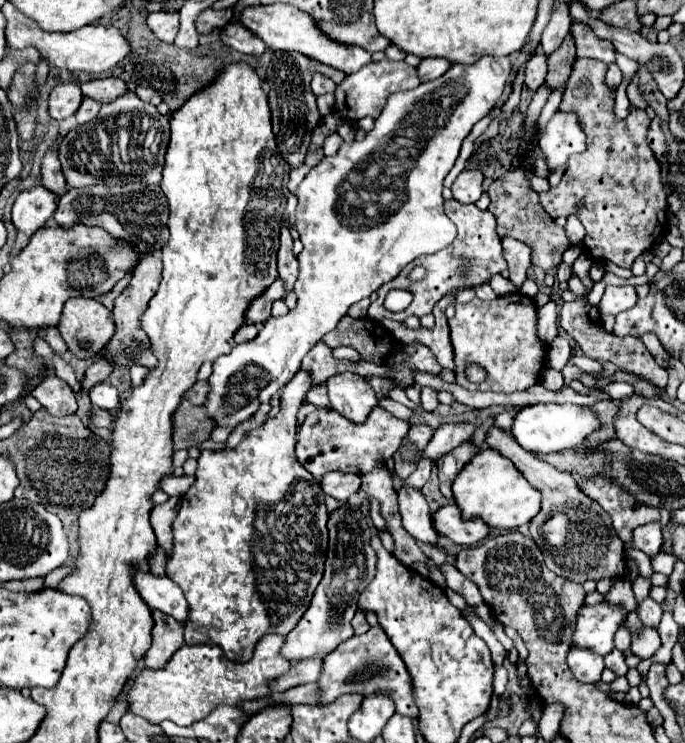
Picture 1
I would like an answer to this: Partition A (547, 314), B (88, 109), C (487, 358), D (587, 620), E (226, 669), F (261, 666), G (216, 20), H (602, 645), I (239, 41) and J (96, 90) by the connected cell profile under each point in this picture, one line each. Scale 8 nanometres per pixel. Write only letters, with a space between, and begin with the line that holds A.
A
B
C
D H
E F
G
I
J

